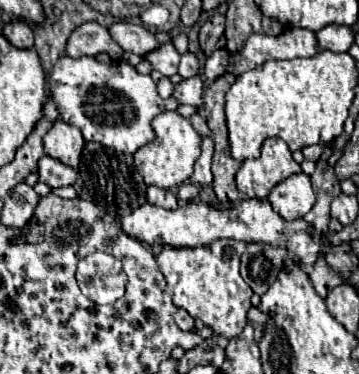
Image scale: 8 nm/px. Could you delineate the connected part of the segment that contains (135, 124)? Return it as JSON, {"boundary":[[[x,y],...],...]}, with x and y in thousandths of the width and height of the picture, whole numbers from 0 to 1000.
{"boundary":[[[173,150],[145,182],[134,230],[167,316],[223,342],[240,374],[279,380],[351,412],[373,412],[390,390],[429,374],[418,326],[457,294],[457,267],[440,257],[429,214],[384,198],[357,166],[284,171],[251,150]]]}

